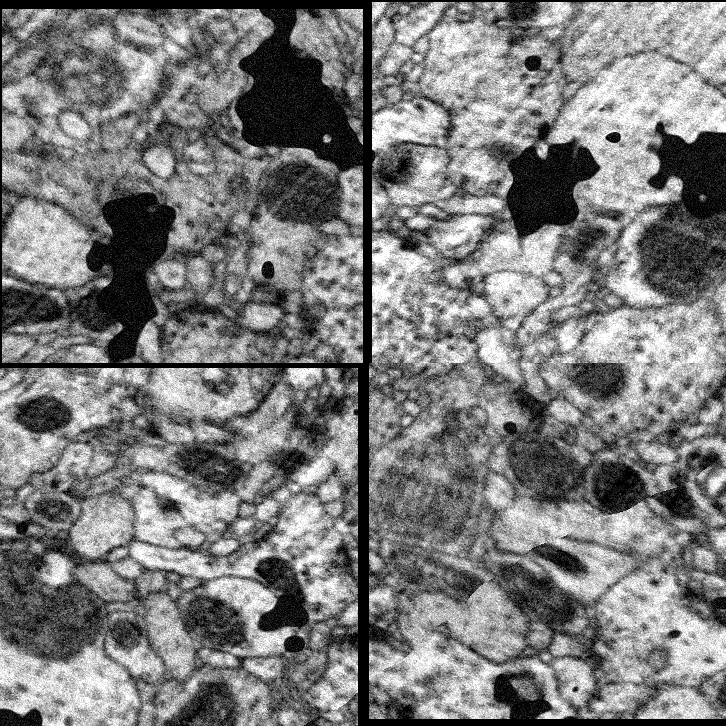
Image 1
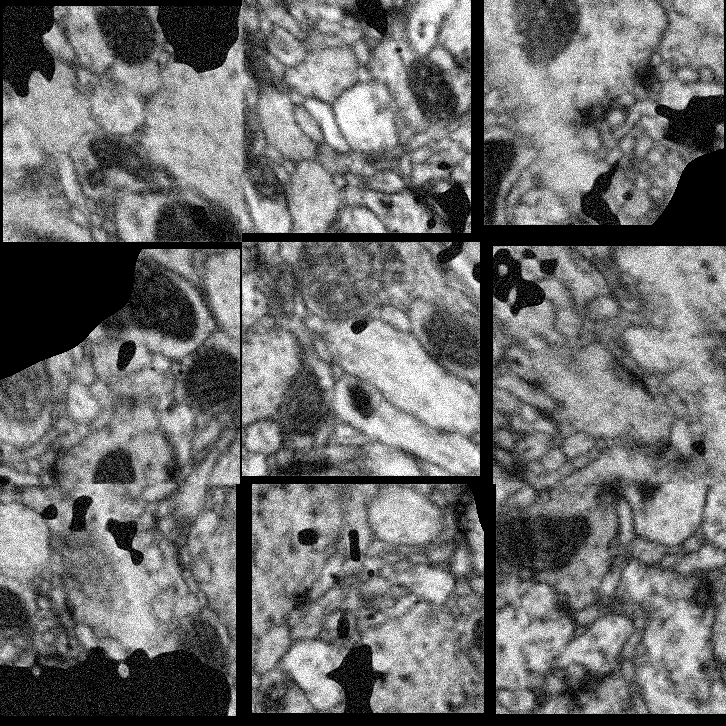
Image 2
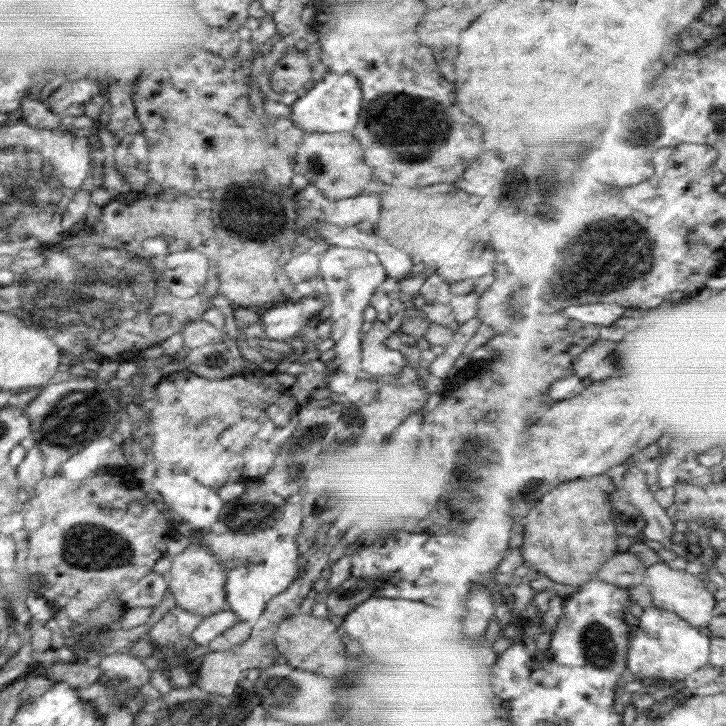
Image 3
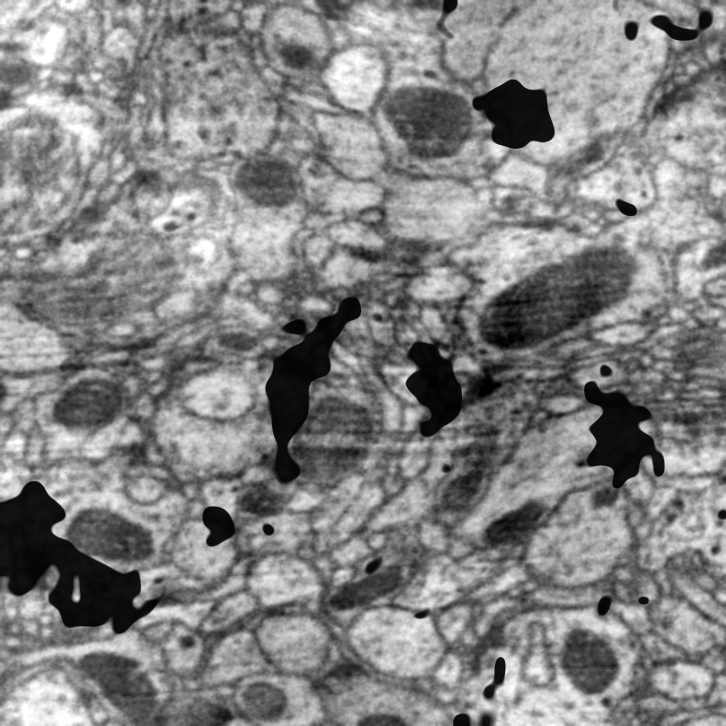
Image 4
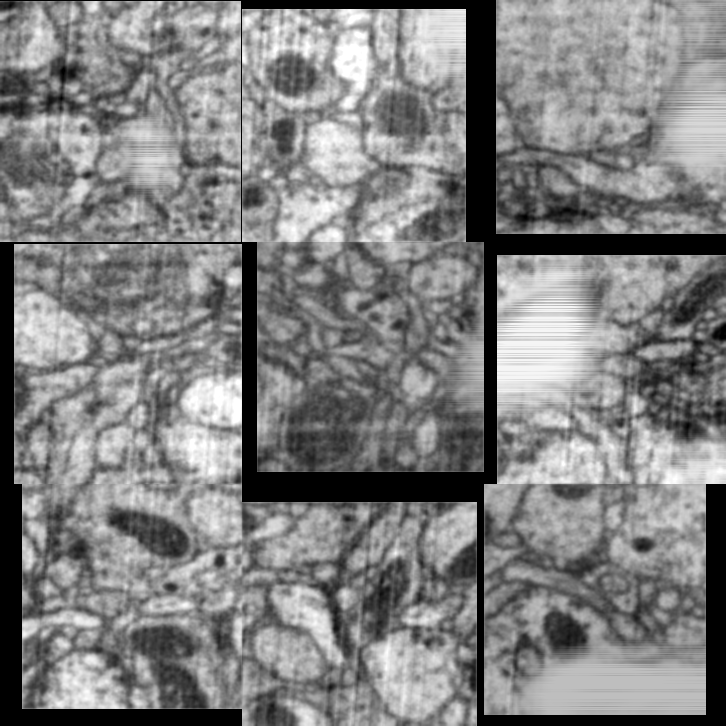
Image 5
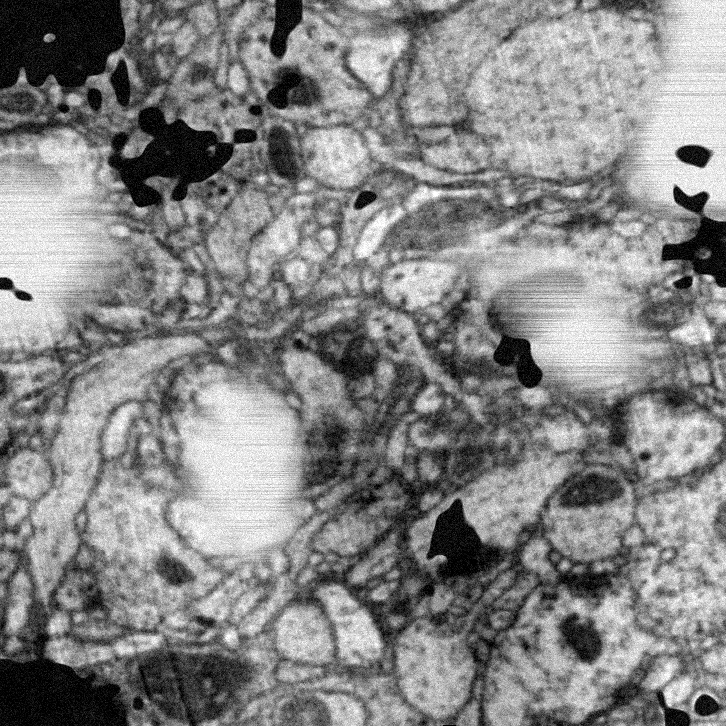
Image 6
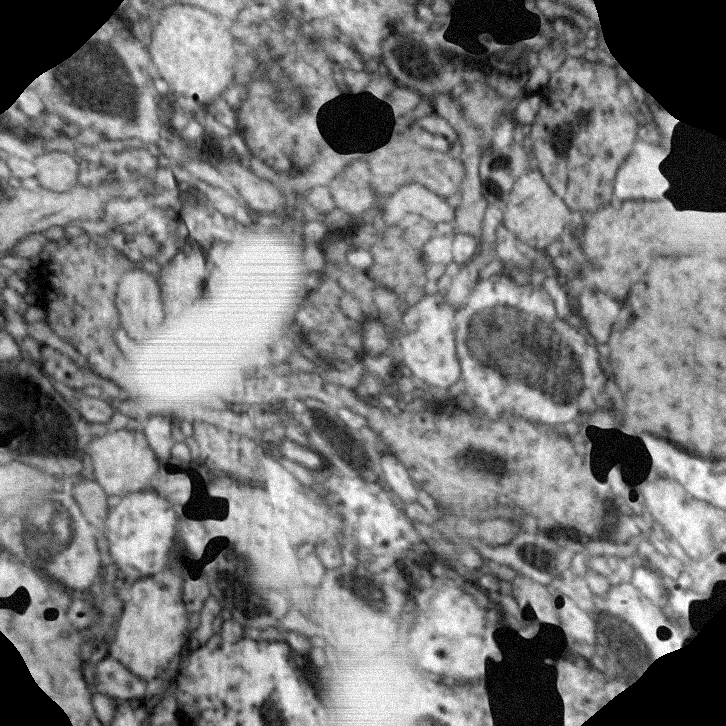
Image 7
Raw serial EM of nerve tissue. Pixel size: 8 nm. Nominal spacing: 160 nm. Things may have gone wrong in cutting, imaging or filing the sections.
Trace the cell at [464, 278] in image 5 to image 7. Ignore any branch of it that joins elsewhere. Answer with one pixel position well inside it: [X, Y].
[428, 340]

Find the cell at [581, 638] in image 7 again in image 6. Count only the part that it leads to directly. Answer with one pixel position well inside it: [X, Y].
[697, 331]

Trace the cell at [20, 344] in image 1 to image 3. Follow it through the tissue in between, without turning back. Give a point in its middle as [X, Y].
[0, 496]

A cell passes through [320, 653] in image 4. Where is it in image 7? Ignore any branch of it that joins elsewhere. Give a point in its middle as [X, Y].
[124, 463]

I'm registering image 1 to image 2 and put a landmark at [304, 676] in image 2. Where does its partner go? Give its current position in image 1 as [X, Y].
[406, 135]

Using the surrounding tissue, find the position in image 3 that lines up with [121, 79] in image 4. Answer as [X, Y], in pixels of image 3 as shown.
[103, 112]

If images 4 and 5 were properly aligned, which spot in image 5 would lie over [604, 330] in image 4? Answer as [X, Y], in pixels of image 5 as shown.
[609, 345]

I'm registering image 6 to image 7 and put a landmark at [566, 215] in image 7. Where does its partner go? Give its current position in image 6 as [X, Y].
[364, 136]

